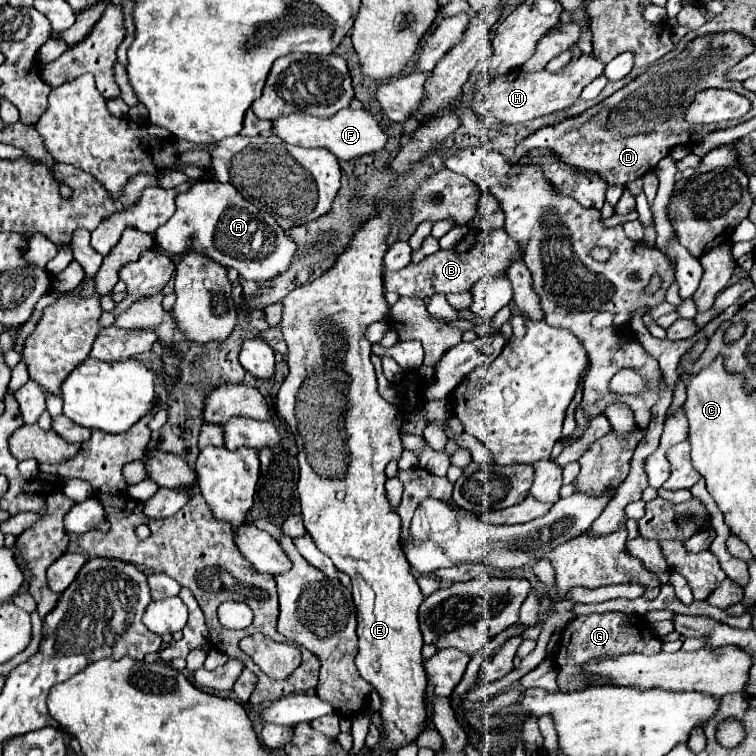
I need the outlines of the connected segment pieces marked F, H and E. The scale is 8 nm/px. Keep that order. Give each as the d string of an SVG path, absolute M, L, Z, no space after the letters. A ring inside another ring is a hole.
M342 109L334 113L332 117L312 117L306 113L292 113L286 117L280 117L274 121L274 133L292 145L302 147L326 147L330 149L338 159L350 161L368 153L376 153L384 149L388 135L380 127L380 123L374 119L374 115L368 109Z
M572 47L572 53L574 53L572 63L560 73L548 73L546 69L538 71L538 73L524 73L524 71L518 69L518 71L510 71L508 75L500 75L500 77L484 75L476 83L476 89L484 97L492 99L492 103L494 103L492 115L498 121L502 121L504 125L524 123L524 121L530 121L530 119L536 119L536 117L550 115L554 111L566 109L572 103L576 103L576 99L580 97L580 91L592 79L602 75L602 71L604 71L604 63L600 63L594 55L584 55L584 53L580 53L578 47Z
M384 199L378 209L380 211L358 227L348 247L336 257L334 265L314 279L318 283L294 289L286 297L288 301L282 301L284 313L279 327L284 333L284 341L288 343L290 373L278 391L276 411L280 417L290 417L292 407L300 403L300 387L304 387L308 379L320 379L324 387L326 383L338 387L338 395L332 393L332 399L340 403L340 407L336 407L336 423L332 423L332 431L336 431L336 443L340 443L340 451L344 451L344 467L340 467L340 471L310 471L310 475L300 475L298 495L306 531L312 535L318 549L324 551L342 573L350 575L352 597L358 613L356 633L360 641L356 667L362 679L372 683L382 697L382 747L396 751L404 743L416 739L426 725L426 673L422 665L424 641L418 625L418 609L424 595L420 593L416 577L410 573L404 549L400 547L402 521L394 507L400 503L402 483L398 477L386 481L384 475L386 465L392 459L400 461L404 451L400 437L404 413L378 393L374 367L370 363L372 343L364 337L366 327L388 319L390 311L390 305L384 299L382 271L392 221L396 221L400 211L394 211L394 203L390 199L388 203ZM316 333L320 333L322 339L320 363Z

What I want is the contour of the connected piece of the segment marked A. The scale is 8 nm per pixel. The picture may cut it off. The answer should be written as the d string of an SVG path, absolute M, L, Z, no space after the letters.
M202 179L176 197L176 213L168 223L158 227L156 243L174 255L194 245L196 251L204 251L218 263L238 269L240 277L250 281L268 281L288 271L298 249L294 239L270 213L246 201L230 183L212 179Z

